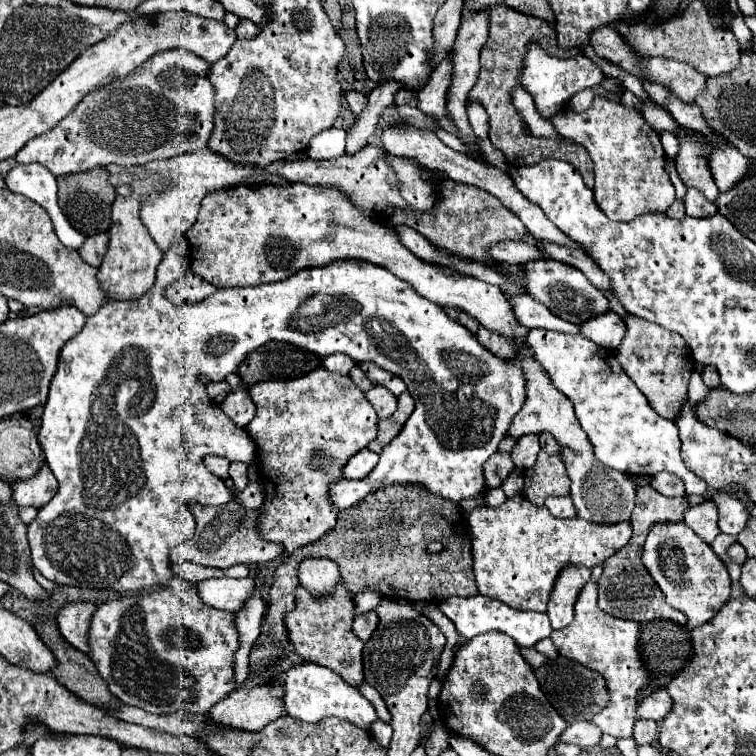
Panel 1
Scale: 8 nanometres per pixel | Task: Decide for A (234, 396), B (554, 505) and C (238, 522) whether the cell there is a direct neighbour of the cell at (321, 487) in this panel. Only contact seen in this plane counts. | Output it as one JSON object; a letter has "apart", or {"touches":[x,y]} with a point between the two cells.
{"A":{"touches":[254,405]},"B":"apart","C":{"touches":[262,538]}}

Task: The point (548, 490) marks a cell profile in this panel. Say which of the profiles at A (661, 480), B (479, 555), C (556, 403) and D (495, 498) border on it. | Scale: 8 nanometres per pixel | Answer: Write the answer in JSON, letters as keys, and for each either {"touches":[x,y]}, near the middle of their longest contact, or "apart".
{"A":"apart","B":{"touches":[531,501]},"C":{"touches":[566,473]},"D":"apart"}

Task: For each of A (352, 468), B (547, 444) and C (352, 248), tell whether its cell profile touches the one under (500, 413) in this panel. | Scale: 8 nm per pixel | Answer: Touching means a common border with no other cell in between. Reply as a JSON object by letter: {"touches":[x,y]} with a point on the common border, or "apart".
{"A":{"touches":[368,474]},"B":"apart","C":{"touches":[339,259]}}

